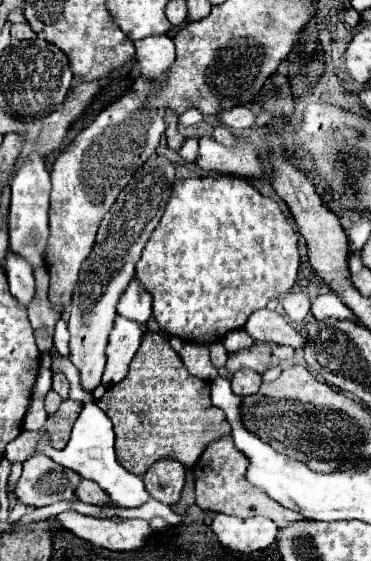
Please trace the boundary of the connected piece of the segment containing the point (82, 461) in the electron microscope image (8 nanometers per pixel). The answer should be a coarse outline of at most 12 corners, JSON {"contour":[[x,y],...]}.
{"contour":[[87,401],[51,459],[95,481],[111,507],[149,501],[117,463],[111,419]]}

